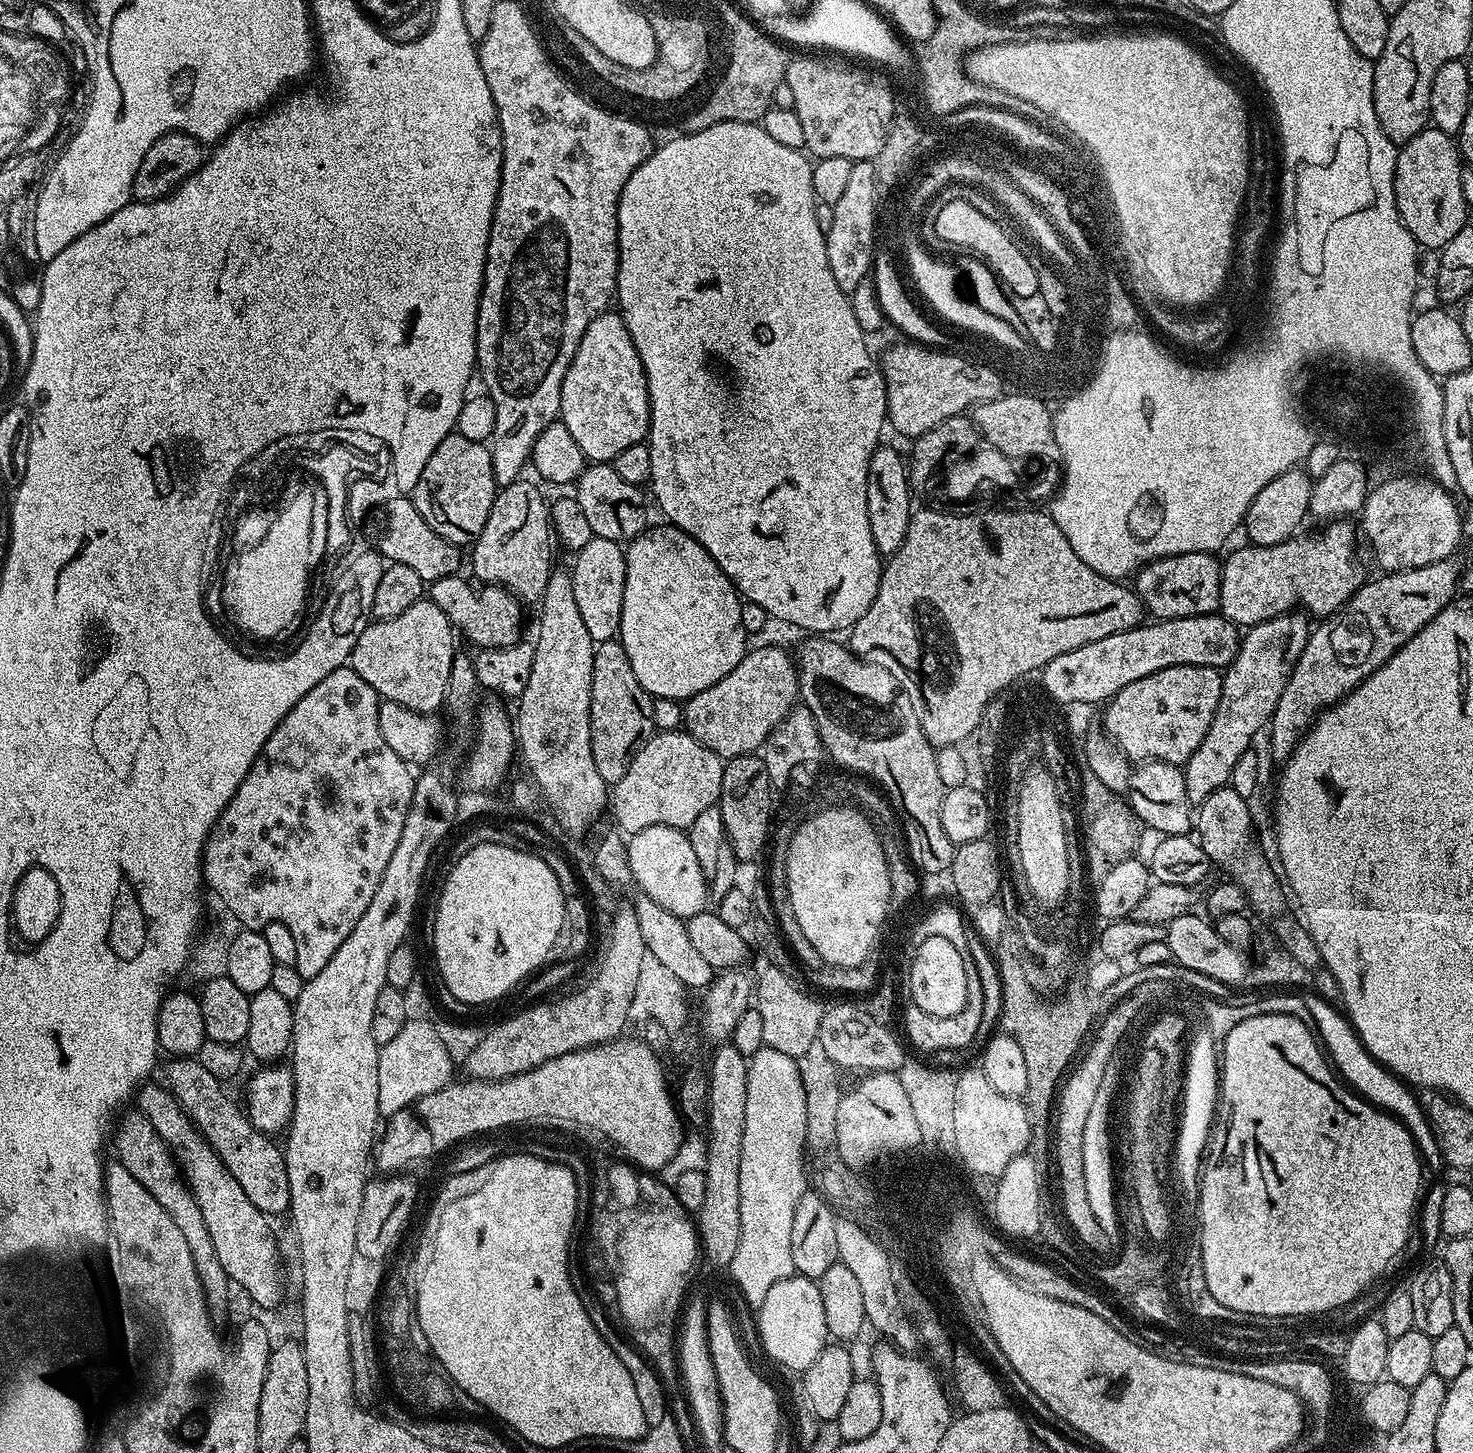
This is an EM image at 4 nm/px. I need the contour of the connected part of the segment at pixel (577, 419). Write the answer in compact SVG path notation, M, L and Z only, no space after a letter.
M605 310L586 326L562 382L559 419L592 462L615 461L622 450L647 441L650 400L646 374L619 311Z

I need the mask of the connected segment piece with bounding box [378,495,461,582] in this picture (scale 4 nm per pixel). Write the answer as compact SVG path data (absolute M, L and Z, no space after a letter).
M407 495L391 500L383 512L384 529L380 532L378 551L385 561L410 566L410 570L416 571L425 582L454 576L461 571L461 549L446 538L434 534L434 530L426 526L422 514L418 514L418 510Z

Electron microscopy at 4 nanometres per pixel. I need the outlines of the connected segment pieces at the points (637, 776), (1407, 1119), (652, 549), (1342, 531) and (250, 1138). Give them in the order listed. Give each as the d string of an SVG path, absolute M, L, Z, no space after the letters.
M657 731L640 749L630 762L630 770L622 774L617 784L610 788L610 816L616 819L615 827L621 833L641 832L650 826L670 826L686 830L702 814L702 810L713 807L720 799L720 787L725 761L716 756L706 746L702 746L687 731Z
M1304 996L1307 1009L1314 1016L1316 1023L1315 1031L1318 1033L1319 1043L1326 1053L1327 1059L1334 1065L1335 1071L1342 1077L1343 1083L1349 1089L1355 1090L1369 1104L1391 1114L1399 1123L1408 1128L1413 1142L1422 1157L1423 1163L1432 1168L1439 1169L1442 1164L1440 1147L1436 1141L1436 1135L1432 1132L1432 1126L1428 1123L1427 1115L1422 1107L1421 1101L1411 1087L1405 1084L1400 1077L1387 1068L1382 1067L1373 1056L1366 1051L1364 1043L1360 1041L1359 1034L1352 1028L1347 1015L1339 1007L1327 1004L1320 996Z
M667 522L661 525L661 528L649 527L634 537L624 553L626 586L619 642L626 650L626 658L632 660L638 682L642 682L652 697L683 702L703 688L714 686L714 682L722 682L749 651L750 636L742 626L742 597L718 562L714 562L708 551L681 528L673 528Z
M1332 522L1325 527L1328 528L1325 532L1312 532L1309 536L1297 534L1274 546L1249 543L1248 548L1230 553L1220 569L1219 615L1234 625L1251 626L1299 608L1308 614L1313 612L1316 618L1327 618L1337 612L1362 583L1360 564L1356 561L1357 533L1354 528L1352 533L1351 526L1344 523L1348 522Z
M179 1057L170 1063L166 1079L169 1091L183 1106L184 1112L191 1117L193 1125L203 1134L207 1143L222 1158L223 1165L237 1179L246 1198L264 1215L285 1215L291 1207L292 1199L281 1147L278 1144L276 1146L267 1133L253 1126L245 1111L228 1098L223 1083L202 1066L199 1059Z

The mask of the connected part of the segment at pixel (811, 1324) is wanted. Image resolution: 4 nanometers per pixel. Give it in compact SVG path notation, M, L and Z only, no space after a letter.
M799 1274L786 1278L782 1282L774 1282L770 1290L766 1290L762 1306L758 1309L756 1326L760 1329L760 1347L763 1355L777 1360L784 1368L796 1374L803 1374L822 1354L824 1345L829 1343L826 1326L826 1310L822 1310L822 1294L817 1281Z

